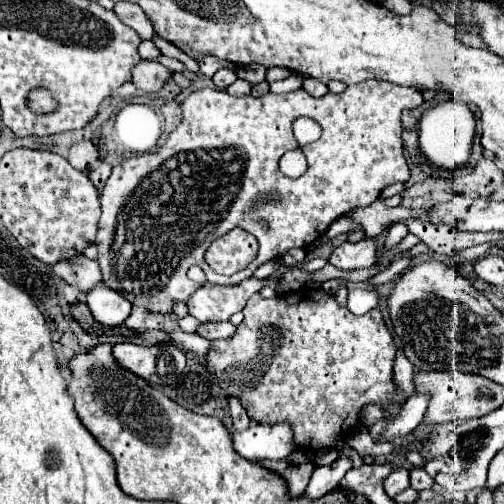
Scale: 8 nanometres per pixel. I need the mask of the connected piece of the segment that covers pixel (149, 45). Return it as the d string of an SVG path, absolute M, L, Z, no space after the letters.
M141 42L139 54L143 60L157 60L161 56L161 50L153 42Z

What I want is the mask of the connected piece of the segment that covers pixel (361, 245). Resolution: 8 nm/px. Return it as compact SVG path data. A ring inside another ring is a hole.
M361 240L355 244L341 244L333 250L329 262L339 270L371 268L375 264L375 240Z

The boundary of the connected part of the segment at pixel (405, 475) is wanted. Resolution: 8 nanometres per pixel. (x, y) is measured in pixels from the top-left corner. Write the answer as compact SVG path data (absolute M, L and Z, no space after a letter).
M397 468L393 470L385 480L383 480L383 488L389 496L395 496L397 492L409 488L409 472L405 468Z

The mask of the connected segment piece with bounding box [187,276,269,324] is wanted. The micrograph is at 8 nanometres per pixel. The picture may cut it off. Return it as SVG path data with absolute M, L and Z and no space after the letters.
M255 276L243 280L237 286L201 286L187 302L189 314L203 322L223 322L235 312L243 310L247 298L267 286L267 280L257 280Z

